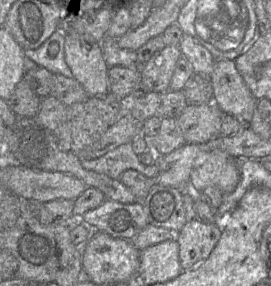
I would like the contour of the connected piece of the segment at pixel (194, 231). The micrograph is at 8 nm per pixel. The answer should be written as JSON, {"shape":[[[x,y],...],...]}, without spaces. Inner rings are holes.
{"shape":[[[198,218],[188,220],[183,228],[175,233],[182,269],[191,269],[208,258],[221,234],[220,223],[205,223]]]}

